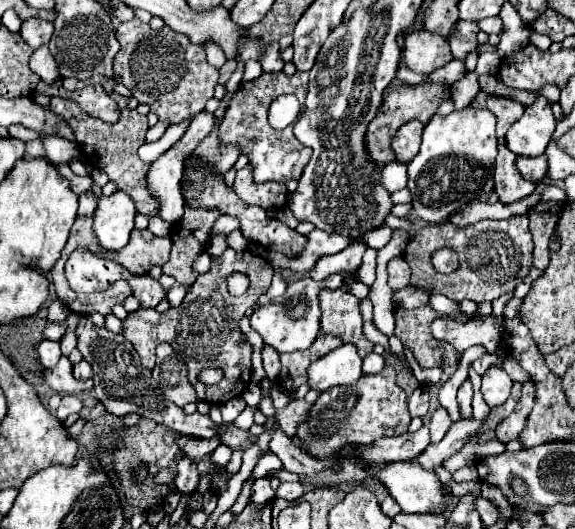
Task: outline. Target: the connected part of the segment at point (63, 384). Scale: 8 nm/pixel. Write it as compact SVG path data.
M62 357L56 367L46 369L43 373L44 380L54 391L62 395L80 395L94 386L93 380L76 380L72 375L72 363L68 357Z

